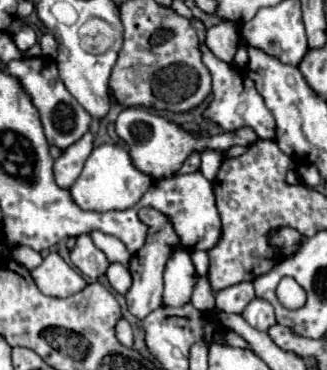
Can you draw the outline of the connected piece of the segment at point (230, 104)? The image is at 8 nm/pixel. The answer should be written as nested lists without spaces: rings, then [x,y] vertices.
[[[201,43],[201,55],[205,67],[211,71],[213,77],[213,101],[205,115],[219,123],[225,131],[237,131],[243,127],[251,127],[259,139],[275,139],[275,119],[271,111],[265,107],[261,95],[255,91],[253,81],[247,75],[237,75],[237,69],[221,59],[217,59],[205,43]]]

